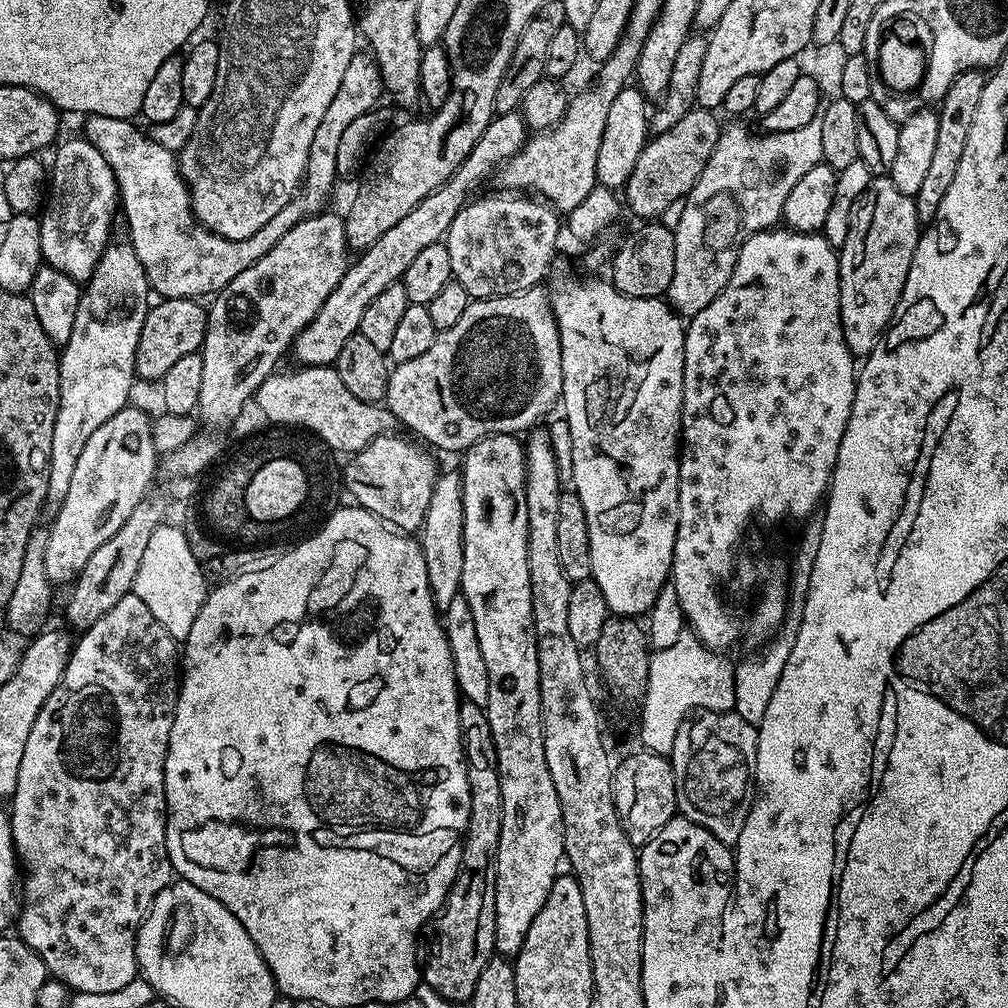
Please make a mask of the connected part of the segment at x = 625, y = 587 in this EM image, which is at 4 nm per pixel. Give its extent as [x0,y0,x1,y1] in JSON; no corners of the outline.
[550,276,682,618]

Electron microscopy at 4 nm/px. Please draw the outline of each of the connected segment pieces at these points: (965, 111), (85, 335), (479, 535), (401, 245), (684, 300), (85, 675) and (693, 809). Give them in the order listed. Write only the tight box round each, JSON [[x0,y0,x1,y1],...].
[[914,68,985,225],[46,238,150,514],[458,434,564,958],[290,111,530,368],[666,118,822,317],[10,594,182,994],[670,709,757,846]]

